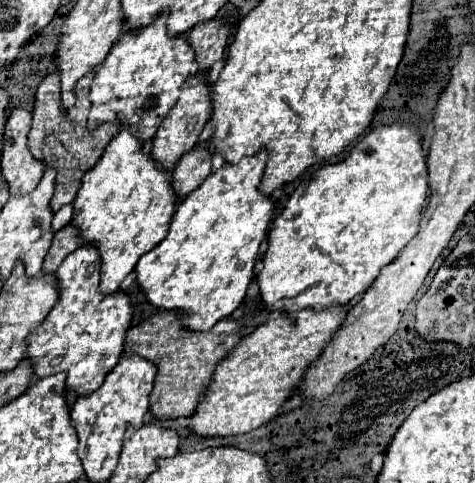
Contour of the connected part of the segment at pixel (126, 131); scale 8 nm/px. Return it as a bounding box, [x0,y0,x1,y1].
[73,126,177,294]

